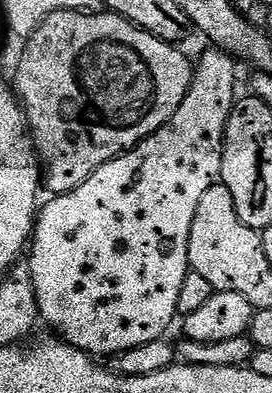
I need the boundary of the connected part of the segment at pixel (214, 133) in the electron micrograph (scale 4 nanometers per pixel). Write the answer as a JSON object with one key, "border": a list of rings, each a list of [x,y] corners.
{"border":[[[215,54],[216,56],[204,56],[194,64],[192,85],[182,98],[178,110],[163,124],[154,134],[150,134],[142,142],[138,142],[128,152],[116,156],[110,162],[106,162],[82,186],[70,190],[61,196],[52,196],[49,204],[45,203],[39,209],[36,217],[36,227],[32,230],[30,241],[30,255],[27,257],[32,289],[36,291],[36,301],[40,307],[40,320],[43,323],[53,324],[61,332],[63,339],[73,348],[79,348],[93,357],[112,356],[122,352],[129,352],[131,348],[137,348],[143,344],[149,344],[161,339],[164,331],[172,324],[172,319],[177,319],[178,294],[182,294],[182,282],[186,282],[188,273],[188,251],[190,250],[190,226],[194,226],[194,214],[198,214],[198,202],[206,190],[210,190],[218,183],[222,170],[222,150],[224,149],[224,131],[228,125],[228,119],[232,108],[238,99],[236,93],[236,64],[237,61],[227,54]]]}

